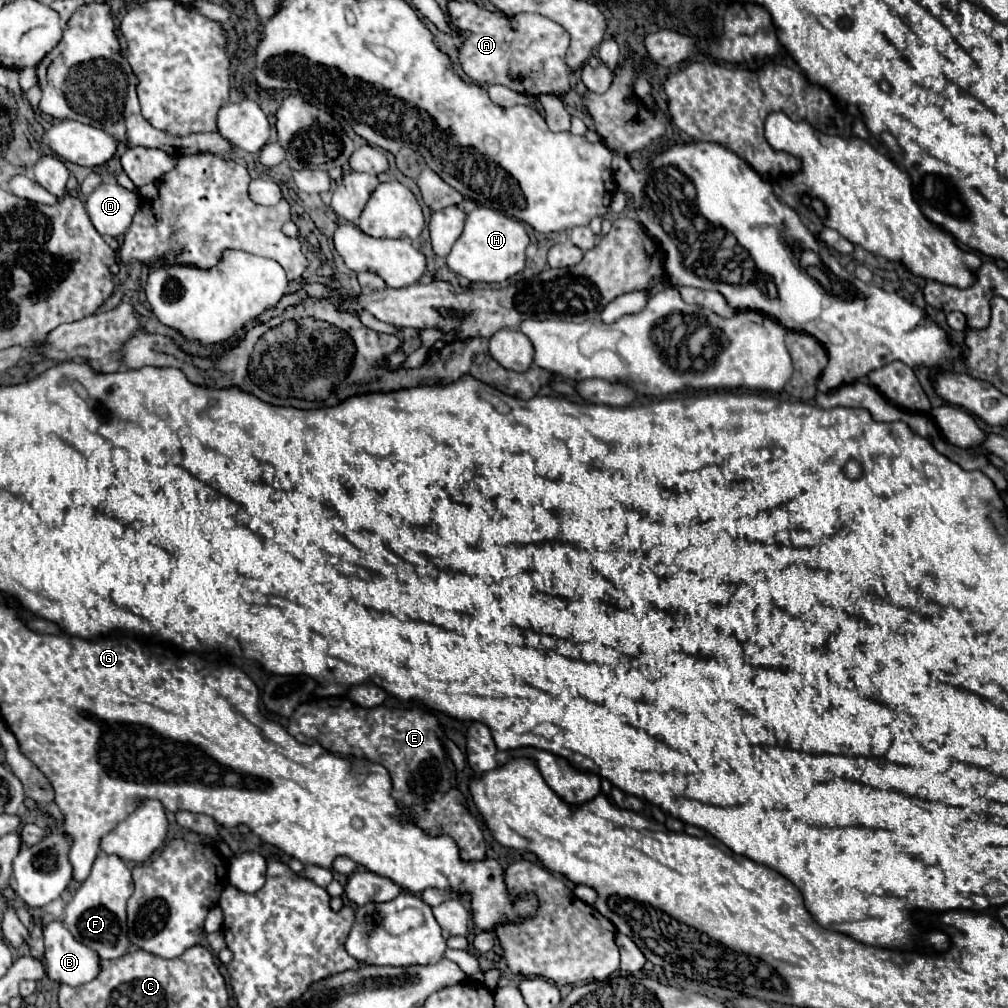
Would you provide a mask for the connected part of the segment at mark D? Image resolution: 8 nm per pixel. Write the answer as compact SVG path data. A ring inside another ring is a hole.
M103 182L87 196L87 214L101 236L119 238L139 208L139 196L119 184Z

